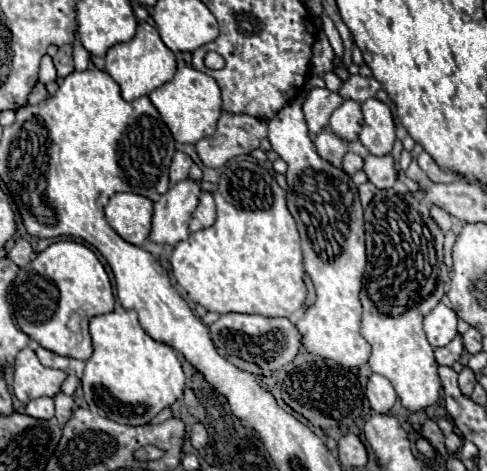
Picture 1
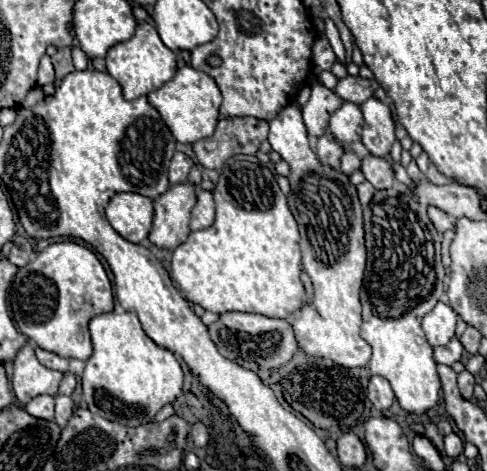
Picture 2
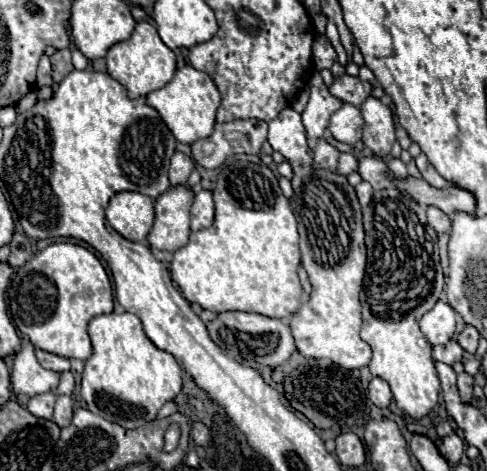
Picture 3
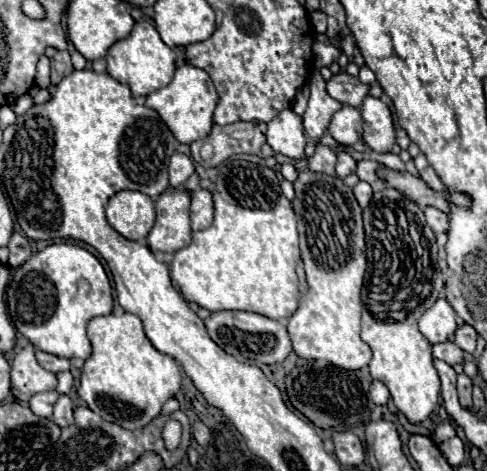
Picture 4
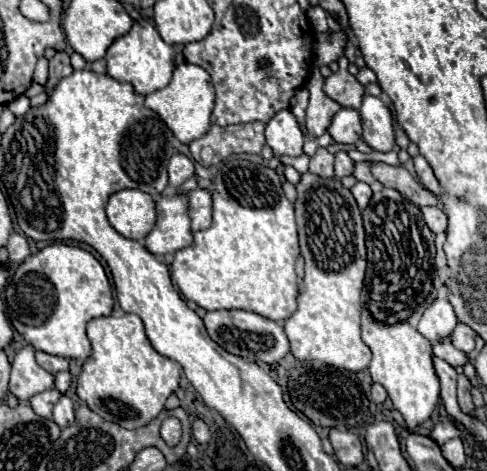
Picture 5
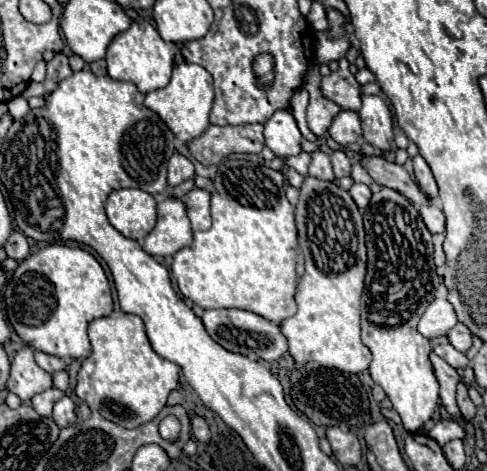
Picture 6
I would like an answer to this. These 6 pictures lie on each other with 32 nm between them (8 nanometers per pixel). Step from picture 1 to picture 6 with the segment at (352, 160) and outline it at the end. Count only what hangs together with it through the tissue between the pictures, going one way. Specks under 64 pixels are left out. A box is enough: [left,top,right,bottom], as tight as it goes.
[332,150,352,178]

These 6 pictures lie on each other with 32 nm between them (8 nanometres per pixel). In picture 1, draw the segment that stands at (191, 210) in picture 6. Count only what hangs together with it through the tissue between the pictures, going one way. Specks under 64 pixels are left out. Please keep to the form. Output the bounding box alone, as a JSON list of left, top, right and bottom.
[190,192,216,232]

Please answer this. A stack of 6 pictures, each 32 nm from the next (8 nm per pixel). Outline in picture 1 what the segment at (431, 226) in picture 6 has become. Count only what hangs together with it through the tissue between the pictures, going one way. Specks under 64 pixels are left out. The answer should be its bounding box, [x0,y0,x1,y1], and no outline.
[430,206,452,232]

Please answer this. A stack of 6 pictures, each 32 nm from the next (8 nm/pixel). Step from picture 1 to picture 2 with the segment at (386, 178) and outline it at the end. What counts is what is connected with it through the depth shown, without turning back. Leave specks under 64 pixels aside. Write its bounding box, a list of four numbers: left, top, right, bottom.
[362,156,394,190]

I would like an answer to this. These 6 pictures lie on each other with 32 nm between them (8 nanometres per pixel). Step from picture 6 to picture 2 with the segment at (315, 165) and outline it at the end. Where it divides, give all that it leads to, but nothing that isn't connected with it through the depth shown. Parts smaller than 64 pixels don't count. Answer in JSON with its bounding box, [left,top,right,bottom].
[316,134,344,168]

